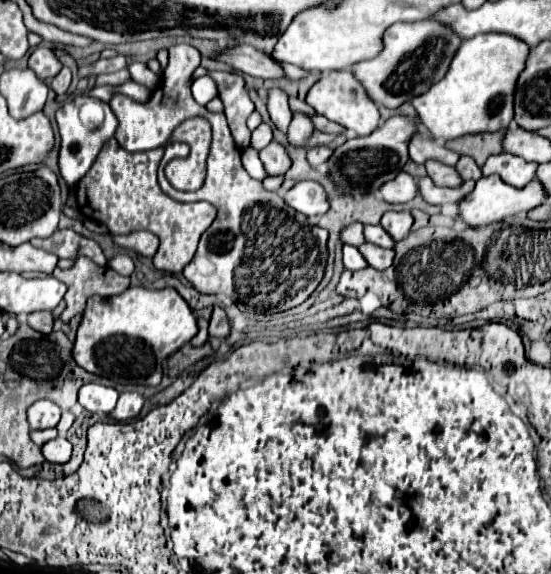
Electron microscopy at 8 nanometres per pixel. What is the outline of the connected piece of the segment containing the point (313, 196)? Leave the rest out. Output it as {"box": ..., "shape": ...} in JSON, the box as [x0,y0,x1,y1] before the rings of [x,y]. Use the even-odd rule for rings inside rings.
{"box":[285,180,329,216],"shape":[[[311,180],[297,182],[291,190],[287,190],[285,202],[305,216],[317,216],[317,214],[321,216],[329,210],[329,202],[323,186]]]}

